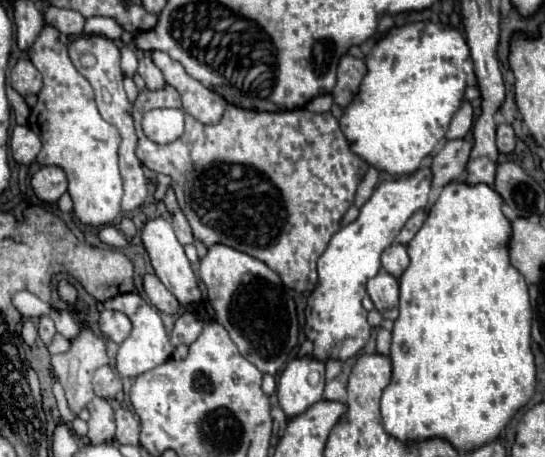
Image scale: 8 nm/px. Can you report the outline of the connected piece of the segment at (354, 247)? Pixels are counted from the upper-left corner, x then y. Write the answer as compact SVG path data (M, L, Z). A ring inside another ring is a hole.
M423 164L415 174L407 178L381 182L369 202L361 208L359 218L351 224L341 226L339 232L331 238L327 250L317 262L319 286L309 296L305 308L305 334L315 344L313 356L317 360L337 358L339 362L345 362L347 358L355 356L369 340L371 326L367 324L367 310L361 306L365 284L379 272L381 252L393 244L405 222L417 210L425 210L429 206L431 178L433 174L429 164Z

